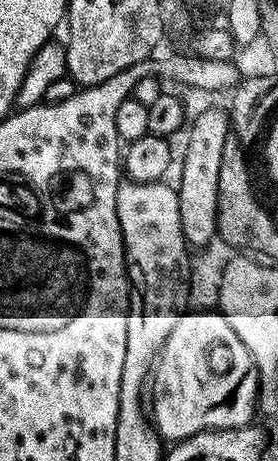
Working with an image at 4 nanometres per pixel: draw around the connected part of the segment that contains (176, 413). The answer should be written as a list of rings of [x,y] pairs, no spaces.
[[[191,309],[183,314],[149,376],[149,418],[159,438],[174,445],[202,431],[246,427],[254,420],[251,418],[256,418],[258,402],[259,370],[249,349],[245,349],[244,342],[233,333],[233,325],[215,309]]]

